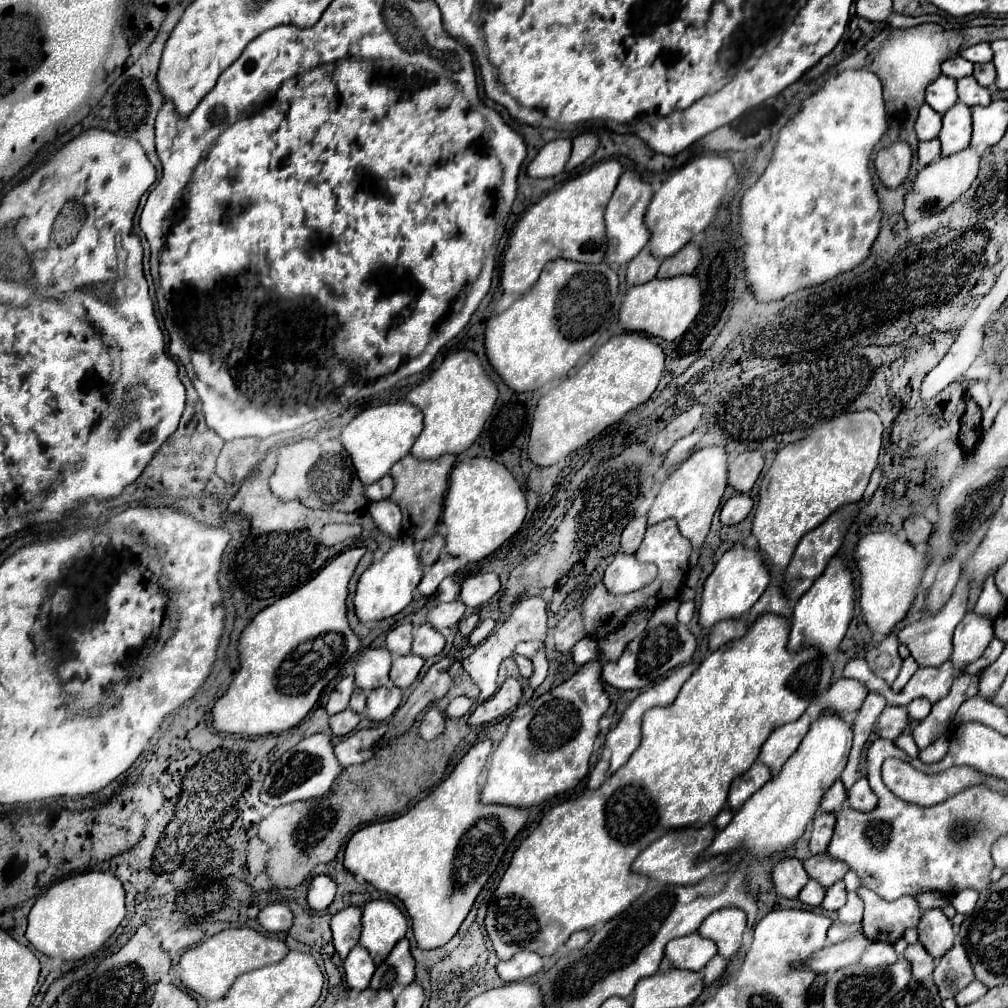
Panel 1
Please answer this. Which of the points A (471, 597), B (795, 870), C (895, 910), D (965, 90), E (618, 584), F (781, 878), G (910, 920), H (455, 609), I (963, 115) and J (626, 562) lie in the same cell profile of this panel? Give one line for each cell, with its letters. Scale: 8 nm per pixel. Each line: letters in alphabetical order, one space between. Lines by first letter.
A
B F
C G
D
E J
H
I

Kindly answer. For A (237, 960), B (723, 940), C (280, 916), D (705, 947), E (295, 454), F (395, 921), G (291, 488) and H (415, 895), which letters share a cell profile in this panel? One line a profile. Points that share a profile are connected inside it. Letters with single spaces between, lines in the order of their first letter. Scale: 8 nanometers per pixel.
A
B
C
D
E G
F
H

